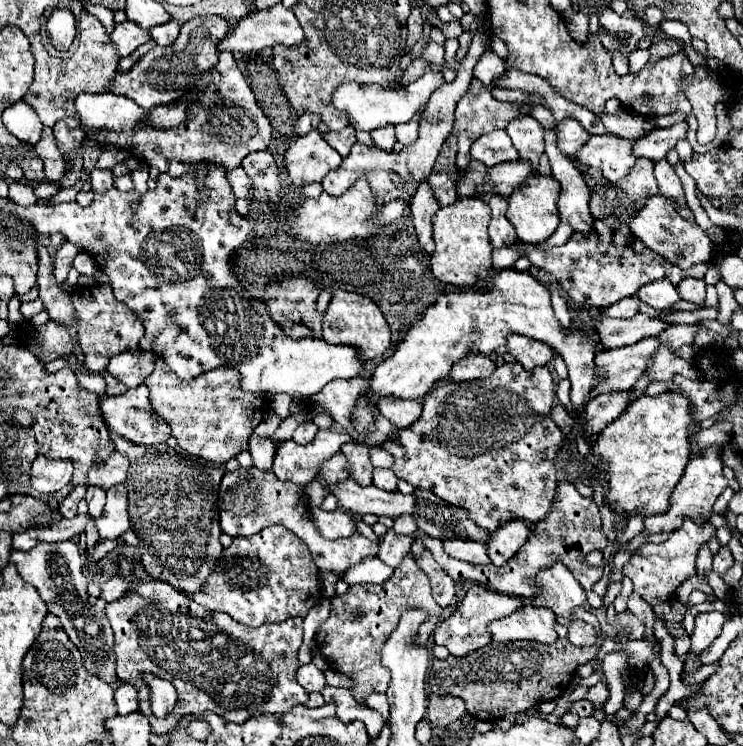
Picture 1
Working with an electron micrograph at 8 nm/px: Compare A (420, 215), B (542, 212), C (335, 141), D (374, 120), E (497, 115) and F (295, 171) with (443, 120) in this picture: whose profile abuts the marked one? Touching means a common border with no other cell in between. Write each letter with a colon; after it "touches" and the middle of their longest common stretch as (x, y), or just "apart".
A: touches (416, 189)
B: apart
C: touches (350, 150)
D: touches (426, 103)
E: touches (458, 102)
F: touches (331, 171)

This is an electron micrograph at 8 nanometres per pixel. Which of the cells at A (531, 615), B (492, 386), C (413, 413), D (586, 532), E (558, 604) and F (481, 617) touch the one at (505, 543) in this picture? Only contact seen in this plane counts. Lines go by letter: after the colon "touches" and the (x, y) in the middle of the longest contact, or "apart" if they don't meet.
A: apart
B: touches (511, 519)
C: apart
D: touches (516, 552)
E: apart
F: apart

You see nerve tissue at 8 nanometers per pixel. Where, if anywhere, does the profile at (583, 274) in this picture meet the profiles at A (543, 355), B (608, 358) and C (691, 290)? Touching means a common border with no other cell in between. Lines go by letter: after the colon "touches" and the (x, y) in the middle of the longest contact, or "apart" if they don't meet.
A: apart
B: apart
C: touches (687, 277)

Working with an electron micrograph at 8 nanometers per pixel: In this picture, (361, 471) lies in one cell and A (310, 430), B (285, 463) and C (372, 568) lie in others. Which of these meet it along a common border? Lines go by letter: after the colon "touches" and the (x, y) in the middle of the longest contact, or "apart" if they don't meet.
A: apart
B: touches (342, 445)
C: apart

